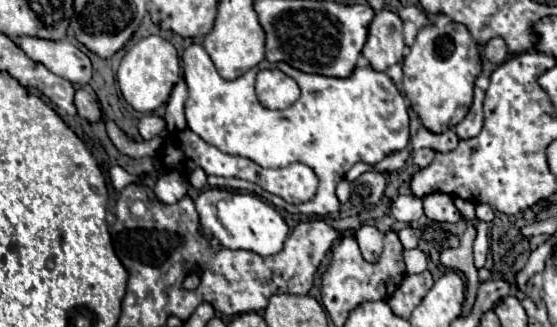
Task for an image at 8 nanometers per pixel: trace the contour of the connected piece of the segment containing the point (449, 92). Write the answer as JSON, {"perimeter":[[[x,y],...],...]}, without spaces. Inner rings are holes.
{"perimeter":[[[456,22],[446,26],[430,24],[418,32],[410,54],[402,62],[402,86],[410,108],[418,114],[424,128],[430,132],[446,132],[466,116],[472,106],[474,80],[480,70],[478,46],[466,26]]]}

